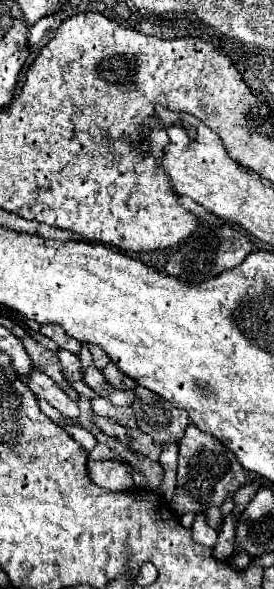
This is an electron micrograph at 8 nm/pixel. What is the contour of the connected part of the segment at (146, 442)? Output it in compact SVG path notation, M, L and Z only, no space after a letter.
M139 433L128 443L128 448L137 454L143 454L143 456L149 456L151 460L157 460L159 454L161 454L161 446L153 444L151 436L147 434Z

